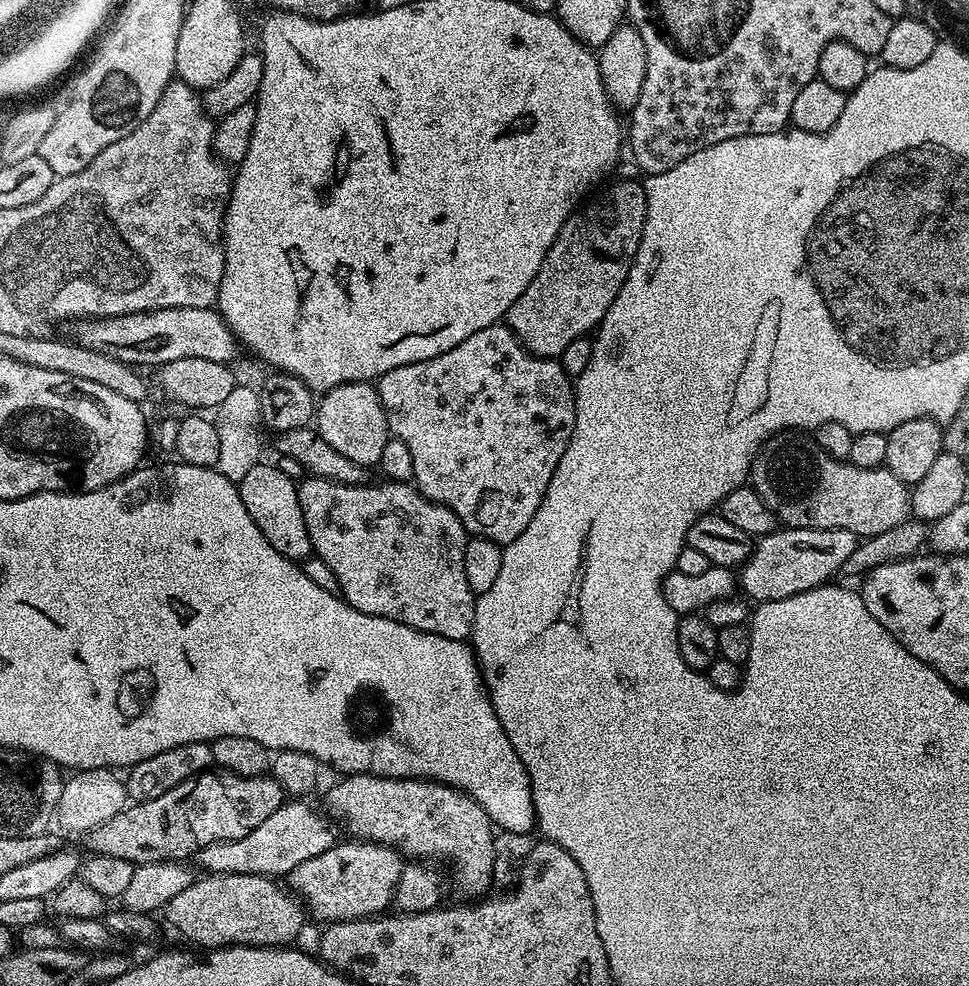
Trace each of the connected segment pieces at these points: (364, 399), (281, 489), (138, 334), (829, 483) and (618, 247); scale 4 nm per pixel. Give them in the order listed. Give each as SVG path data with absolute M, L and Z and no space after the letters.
M362 380L340 384L323 393L314 408L314 427L323 440L338 450L338 454L365 466L379 465L382 450L390 439L388 419L379 391L371 383Z
M261 462L254 470L246 473L246 478L238 481L242 506L250 510L250 518L254 518L254 526L262 530L266 542L278 550L287 560L303 562L313 555L310 534L306 530L306 518L300 505L300 489L297 481L288 476L275 463Z
M155 308L149 312L131 312L121 316L89 316L71 321L71 339L121 360L125 366L156 364L163 366L178 358L210 358L210 362L233 363L236 339L219 311L211 308Z
M785 430L776 433L775 436L769 436L767 441L760 445L760 451L756 454L756 459L752 462L752 471L750 473L750 486L758 494L758 498L762 498L762 502L768 505L769 510L781 525L790 528L821 528L822 530L850 530L850 534L854 534L858 538L867 538L874 534L882 534L882 530L890 530L894 526L898 526L910 516L910 488L909 485L903 484L898 478L894 478L894 474L890 474L890 470L883 466L878 468L863 468L862 466L854 466L847 460L838 460L826 454L818 447L815 439L811 435L805 434L800 430Z
M639 179L614 185L601 204L587 204L569 216L538 274L508 311L508 327L533 356L559 358L574 338L599 328L606 310L618 298L622 282L626 282L640 245L646 194Z

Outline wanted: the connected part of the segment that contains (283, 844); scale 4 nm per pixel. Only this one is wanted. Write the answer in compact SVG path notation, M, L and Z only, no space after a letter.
M292 798L280 805L262 826L254 826L250 834L237 840L223 840L206 846L198 854L198 861L208 874L258 874L273 878L287 877L294 866L302 866L306 858L314 858L337 843L338 836L332 829L333 821L323 811L308 805L304 798Z

